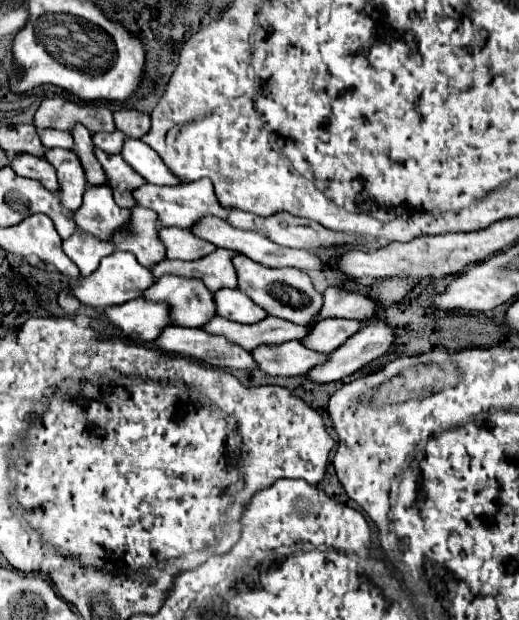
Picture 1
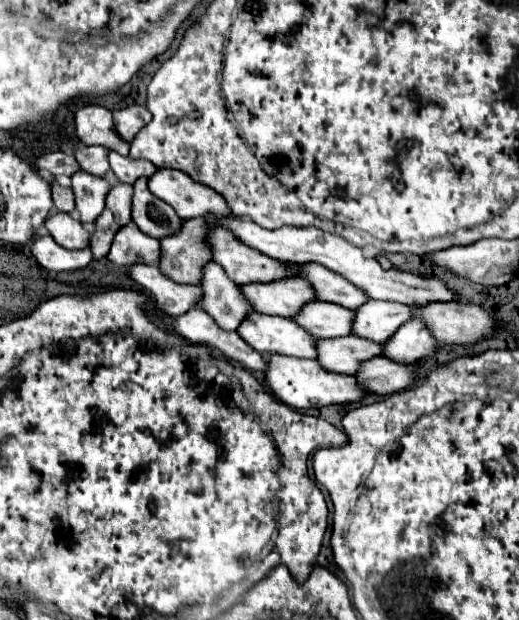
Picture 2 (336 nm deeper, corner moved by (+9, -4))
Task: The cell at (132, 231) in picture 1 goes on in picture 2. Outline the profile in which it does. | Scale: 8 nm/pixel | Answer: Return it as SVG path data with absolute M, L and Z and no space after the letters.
M201 217L185 221L173 237L163 237L159 269L175 283L197 285L201 281L201 265L211 261L211 253L205 247L207 225Z

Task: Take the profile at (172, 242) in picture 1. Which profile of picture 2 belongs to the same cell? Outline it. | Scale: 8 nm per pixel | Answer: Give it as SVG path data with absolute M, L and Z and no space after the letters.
M211 229L205 243L211 251L213 261L217 261L237 285L269 283L293 275L277 259L271 259L237 241L229 229Z

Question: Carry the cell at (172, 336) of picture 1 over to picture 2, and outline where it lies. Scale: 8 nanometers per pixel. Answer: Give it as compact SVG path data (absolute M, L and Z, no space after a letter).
M265 353L267 361L265 369L265 383L273 391L273 395L295 407L295 409L309 409L309 407L323 407L331 403L351 403L365 395L363 389L357 387L353 377L339 375L339 373L327 373L319 367L317 361L311 359L297 359L297 357L281 357L279 353Z

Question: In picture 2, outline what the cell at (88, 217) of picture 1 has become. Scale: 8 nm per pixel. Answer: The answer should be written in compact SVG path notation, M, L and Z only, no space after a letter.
M131 221L129 225L123 225L117 231L107 259L121 267L127 267L137 261L155 263L159 259L159 241L141 233L137 225Z

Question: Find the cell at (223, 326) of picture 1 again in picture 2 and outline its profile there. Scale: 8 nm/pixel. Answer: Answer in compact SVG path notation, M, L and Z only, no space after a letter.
M337 337L317 341L317 363L333 373L355 375L361 361L381 353L381 345L363 341L361 337Z

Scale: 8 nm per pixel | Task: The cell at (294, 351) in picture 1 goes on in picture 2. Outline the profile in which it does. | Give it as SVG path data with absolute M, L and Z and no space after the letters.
M373 357L369 361L361 361L361 367L353 377L361 389L379 395L391 395L413 385L411 367L393 363L385 357Z

